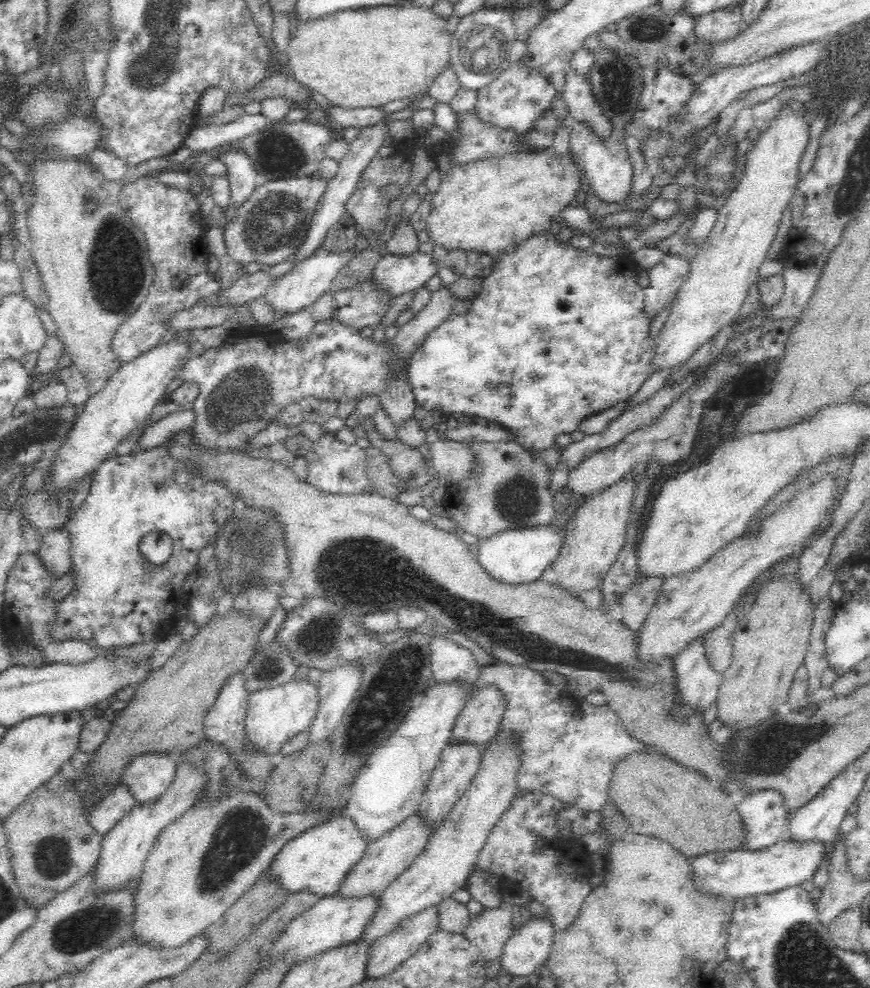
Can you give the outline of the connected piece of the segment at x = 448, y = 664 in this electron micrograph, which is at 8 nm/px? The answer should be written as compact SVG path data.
M432 634L428 636L428 644L436 682L477 674L477 662L472 650L456 644L448 634Z

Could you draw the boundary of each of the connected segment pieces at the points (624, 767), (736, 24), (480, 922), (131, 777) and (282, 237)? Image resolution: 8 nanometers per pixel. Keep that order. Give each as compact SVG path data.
M637 747L612 762L607 790L608 802L626 821L627 830L660 838L689 858L712 851L730 851L740 840L740 815L730 795L708 781L704 775L654 750Z
M732 4L723 9L699 15L693 31L698 38L705 38L714 44L733 39L743 30L741 12L741 4Z
M508 906L487 908L466 928L467 939L479 948L485 961L501 960L504 945L514 930L512 911Z
M163 750L132 754L120 772L120 782L136 802L152 802L171 786L177 756Z
M318 171L309 176L292 179L276 178L256 186L254 193L236 216L226 224L224 239L229 255L237 262L275 265L290 257L301 244L308 222L318 202L324 197L328 180Z

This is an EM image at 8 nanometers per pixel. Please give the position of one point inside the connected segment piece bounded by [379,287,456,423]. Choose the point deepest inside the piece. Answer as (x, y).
(398, 397)

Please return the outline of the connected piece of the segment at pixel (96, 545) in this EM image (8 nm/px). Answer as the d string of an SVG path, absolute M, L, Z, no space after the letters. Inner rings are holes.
M158 445L157 447L152 448L151 450L148 450L148 452L144 452L144 454L128 454L127 456L119 456L116 454L116 456L113 459L102 461L96 466L96 469L92 472L92 480L90 485L90 490L86 498L83 500L82 504L74 510L74 514L72 514L72 518L68 519L65 522L65 528L66 529L66 535L68 535L68 539L70 539L70 546L68 546L68 549L70 549L70 552L68 552L68 555L70 555L70 570L68 572L68 576L70 576L70 581L72 581L72 586L70 586L70 590L68 590L68 594L64 595L64 598L60 598L60 600L56 603L54 603L54 606L52 606L52 618L48 618L46 622L44 622L44 633L46 633L46 638L48 638L49 641L56 641L56 642L66 642L66 641L84 641L88 642L92 647L96 647L96 649L100 649L100 651L104 652L116 652L120 650L124 650L126 648L129 648L132 645L140 645L140 643L144 644L145 646L151 646L151 651L153 652L156 649L156 643L163 638L166 634L172 634L174 633L174 627L176 626L176 622L178 620L178 616L176 615L176 612L178 610L182 610L182 608L188 608L190 607L190 593L186 590L184 590L184 582L186 582L186 578L194 572L194 570L198 570L198 558L200 558L200 552L202 552L202 548L207 546L209 543L212 542L212 540L215 538L216 535L219 534L221 531L221 528L230 520L234 510L234 501L232 500L232 496L229 496L228 492L225 492L224 489L220 488L220 485L212 484L212 482L204 482L199 476L196 475L190 475L188 473L188 469L184 469L184 465L180 464L178 461L173 461L168 454L165 453L165 448ZM153 532L159 532L165 535L170 536L170 539L172 539L172 550L170 550L170 556L168 556L168 560L166 562L162 562L162 564L154 564L153 562L150 562L142 553L139 547L140 542L142 542L142 539L150 533Z

